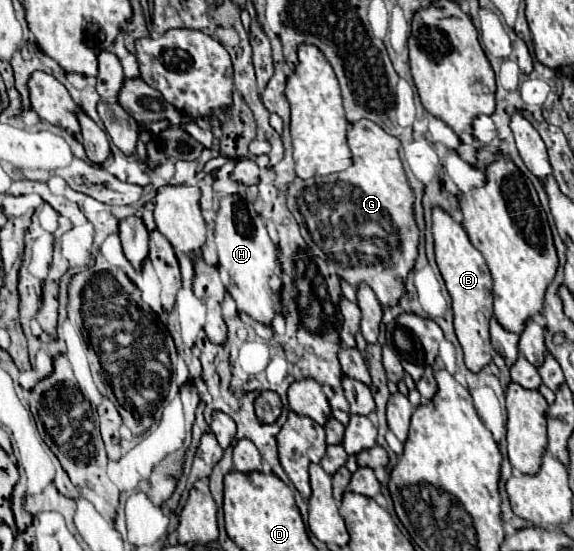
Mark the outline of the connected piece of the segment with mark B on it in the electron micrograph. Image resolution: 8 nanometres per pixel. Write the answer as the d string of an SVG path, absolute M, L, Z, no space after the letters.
M433 208L433 242L435 242L435 262L445 280L447 292L453 306L453 326L457 340L461 342L465 364L471 372L479 372L491 362L491 342L489 342L489 318L493 314L493 294L491 294L491 274L481 252L469 242L463 226L455 222L443 208Z

